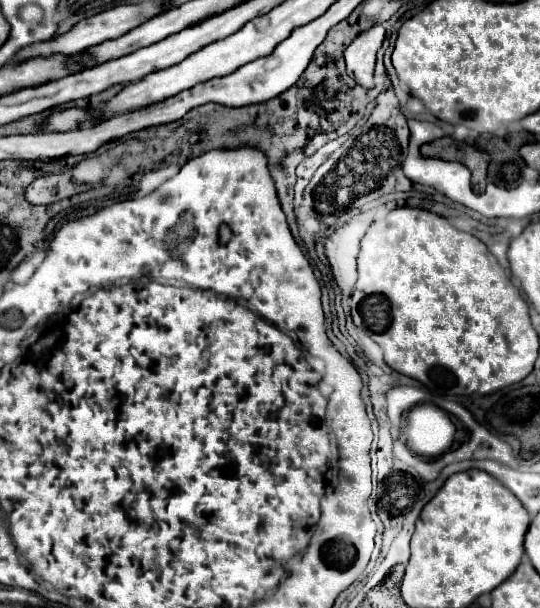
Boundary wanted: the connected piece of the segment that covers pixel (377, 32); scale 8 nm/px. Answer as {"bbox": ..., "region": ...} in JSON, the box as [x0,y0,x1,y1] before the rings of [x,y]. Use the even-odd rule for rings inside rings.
{"bbox":[345,25,385,87],"region":[[[381,25],[371,27],[369,31],[363,31],[361,35],[355,37],[355,41],[345,49],[345,63],[347,63],[347,73],[353,75],[353,79],[361,87],[375,87],[373,83],[373,69],[375,69],[375,57],[385,39],[385,29]]]}

